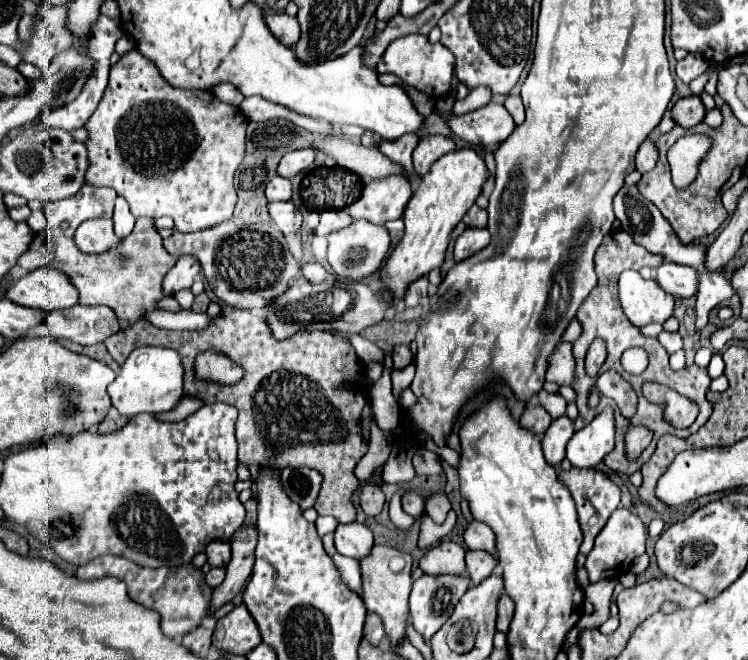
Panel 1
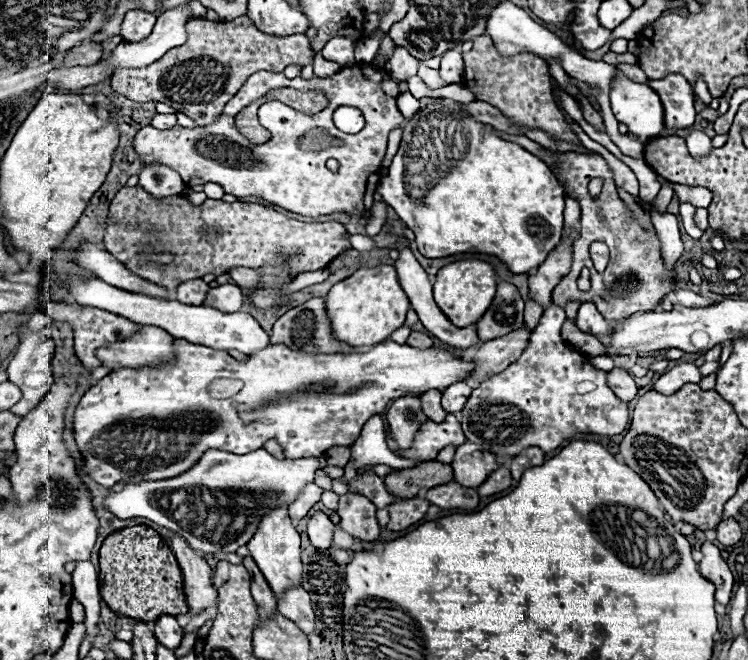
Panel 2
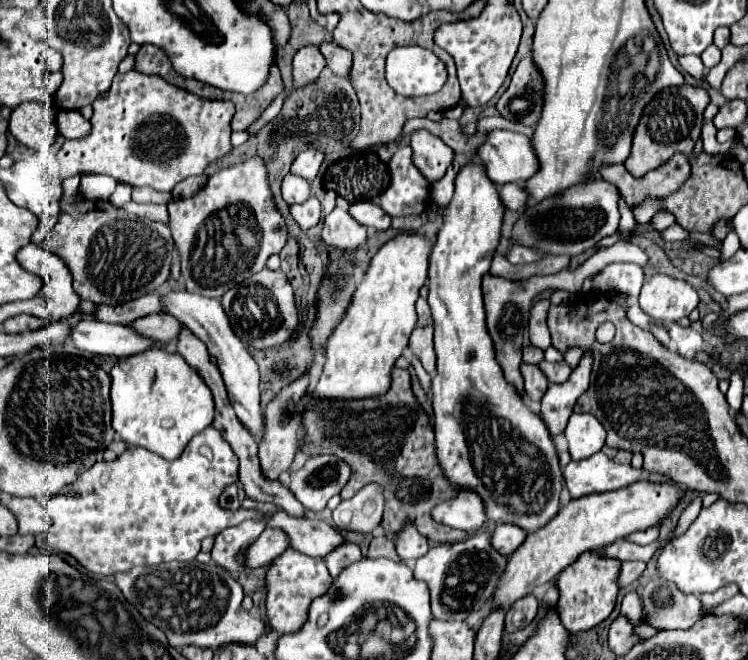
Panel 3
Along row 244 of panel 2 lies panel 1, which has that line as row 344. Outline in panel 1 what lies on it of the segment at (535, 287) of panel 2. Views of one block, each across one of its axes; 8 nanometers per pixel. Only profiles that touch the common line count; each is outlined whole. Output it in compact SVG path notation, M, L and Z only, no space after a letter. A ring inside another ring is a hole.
M560 342L548 358L546 380L556 382L558 386L570 386L574 380L574 366L576 366L576 360L572 354L572 344Z

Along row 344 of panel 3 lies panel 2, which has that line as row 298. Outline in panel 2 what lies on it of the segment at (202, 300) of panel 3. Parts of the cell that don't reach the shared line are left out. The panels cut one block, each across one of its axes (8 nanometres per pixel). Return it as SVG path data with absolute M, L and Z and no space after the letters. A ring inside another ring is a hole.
M222 284L222 286L210 288L204 304L216 306L218 310L240 310L244 304L244 294L234 284Z

